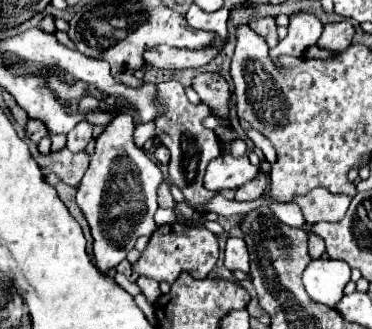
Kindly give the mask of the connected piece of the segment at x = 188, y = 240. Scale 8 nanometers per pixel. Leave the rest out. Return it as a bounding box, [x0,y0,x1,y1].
[132,222,218,284]

